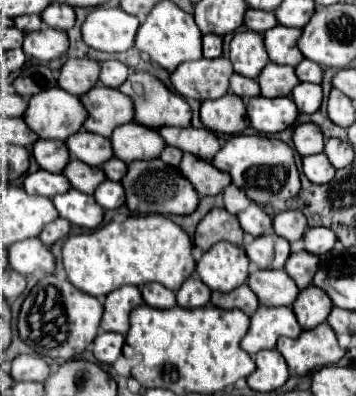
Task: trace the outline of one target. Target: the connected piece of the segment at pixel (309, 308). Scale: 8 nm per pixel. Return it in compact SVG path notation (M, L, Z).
M311 284L309 288L299 292L299 296L291 308L293 308L301 328L311 330L327 320L329 312L333 310L333 302L329 300L329 296L321 288Z

